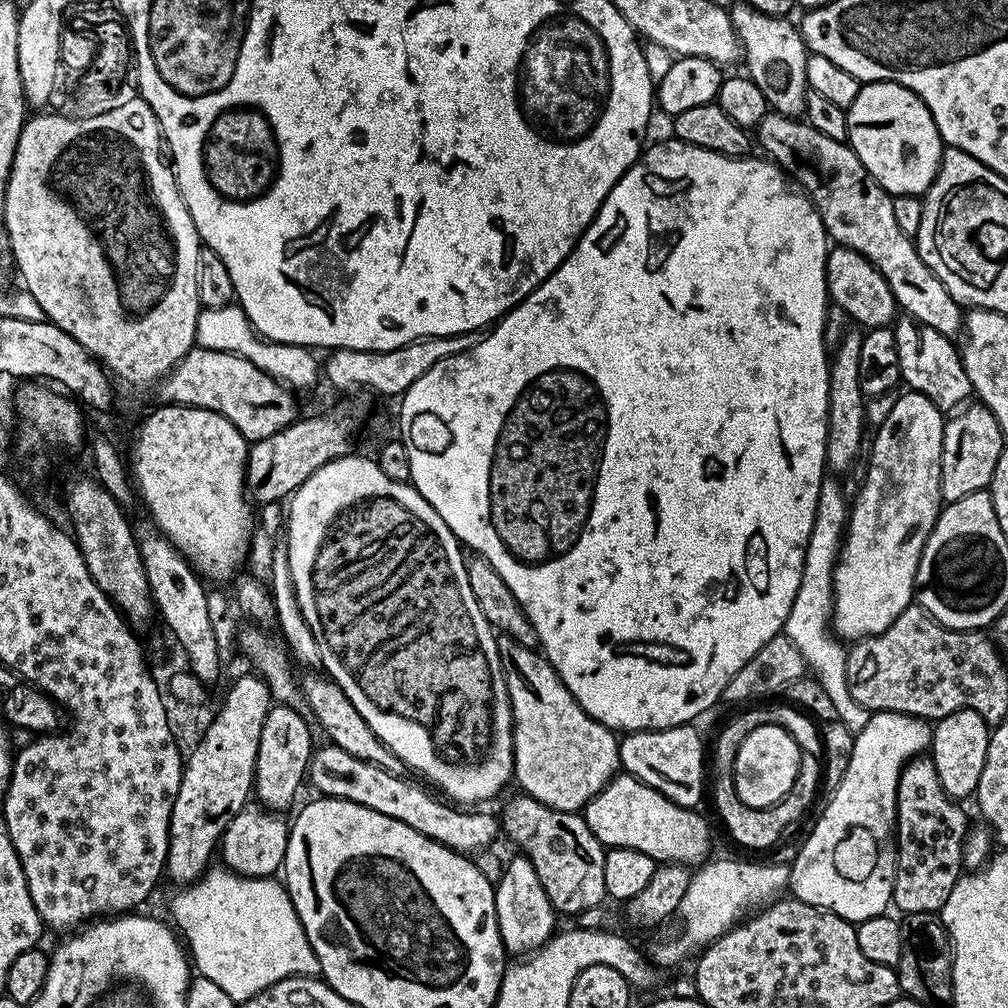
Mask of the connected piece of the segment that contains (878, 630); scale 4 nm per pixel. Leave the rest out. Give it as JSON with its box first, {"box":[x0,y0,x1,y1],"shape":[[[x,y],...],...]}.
{"box":[832,390,937,642],"shape":[[[911,390],[905,391],[894,402],[894,410],[890,410],[890,418],[882,422],[875,429],[873,435],[873,450],[869,456],[869,473],[866,474],[865,484],[861,488],[855,500],[851,501],[850,511],[848,514],[848,527],[844,533],[844,538],[840,546],[840,555],[836,562],[836,569],[832,575],[832,630],[835,635],[839,636],[841,641],[855,642],[863,640],[866,636],[877,636],[882,634],[906,610],[908,605],[913,603],[914,593],[916,590],[916,571],[918,562],[922,558],[922,550],[926,546],[928,536],[932,528],[936,525],[937,513],[932,512],[932,492],[934,496],[934,436],[932,440],[932,412],[934,405],[930,398],[926,398],[920,392]]]}

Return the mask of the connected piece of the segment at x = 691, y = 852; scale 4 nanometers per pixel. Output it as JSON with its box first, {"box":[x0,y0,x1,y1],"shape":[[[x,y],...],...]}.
{"box":[582,774,712,866],"shape":[[[617,774],[582,810],[584,821],[608,848],[633,848],[657,862],[699,866],[709,859],[712,836],[699,811],[683,808],[638,778]]]}

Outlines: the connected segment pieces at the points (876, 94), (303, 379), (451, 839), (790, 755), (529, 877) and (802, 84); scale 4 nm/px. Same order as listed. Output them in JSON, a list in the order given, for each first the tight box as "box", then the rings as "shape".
[{"box":[846,80,942,197],"shape":[[[878,80],[865,83],[846,111],[847,143],[868,173],[892,196],[923,197],[940,168],[942,141],[922,98],[893,80]]]},{"box":[196,303,318,389],"shape":[[[235,303],[227,304],[221,308],[203,309],[198,318],[196,327],[196,344],[206,350],[219,352],[233,352],[261,368],[267,376],[274,377],[289,389],[312,388],[318,380],[317,353],[302,344],[280,344],[277,340],[265,340],[248,320],[243,308]]]},{"box":[310,747,501,854],"shape":[[[327,747],[315,749],[310,765],[310,784],[312,780],[321,797],[349,800],[370,810],[378,810],[378,814],[398,818],[398,822],[406,822],[406,826],[418,830],[418,834],[436,840],[461,854],[473,854],[479,848],[486,847],[495,838],[496,831],[501,831],[501,821],[497,817],[495,820],[488,812],[461,810],[433,794],[423,783],[415,784],[412,780],[406,780],[403,775],[395,776],[377,765],[354,758],[354,754],[346,754],[346,750],[341,748]]]},{"box":[732,724,801,808],"shape":[[[776,724],[758,726],[742,742],[736,751],[732,777],[736,783],[738,798],[751,808],[771,808],[794,786],[794,778],[800,769],[801,750],[785,728]]]},{"box":[494,854,558,958],"shape":[[[523,854],[516,857],[504,868],[504,873],[494,884],[496,890],[496,917],[498,930],[504,943],[505,953],[524,958],[543,948],[546,941],[551,940],[557,931],[558,913],[553,908],[550,898],[546,898],[546,890],[542,890],[542,882],[538,882],[538,870]]]},{"box":[730,2,809,117],"shape":[[[747,2],[731,5],[730,15],[732,25],[736,31],[736,37],[740,39],[743,63],[748,63],[747,75],[751,76],[753,82],[766,94],[766,102],[773,112],[780,112],[783,116],[799,117],[803,113],[804,106],[808,102],[808,79],[806,78],[806,62],[809,51],[804,46],[804,40],[800,37],[800,29],[791,19],[782,16],[771,16],[754,10]]]}]

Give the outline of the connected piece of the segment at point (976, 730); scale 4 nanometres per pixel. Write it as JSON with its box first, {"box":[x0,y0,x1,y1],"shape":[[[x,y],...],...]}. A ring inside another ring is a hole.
{"box":[930,708,990,802],"shape":[[[969,708],[958,710],[946,718],[935,721],[932,729],[930,758],[938,770],[938,782],[942,782],[942,790],[957,802],[971,797],[978,786],[978,778],[982,778],[982,766],[986,766],[986,750],[990,725]]]}

